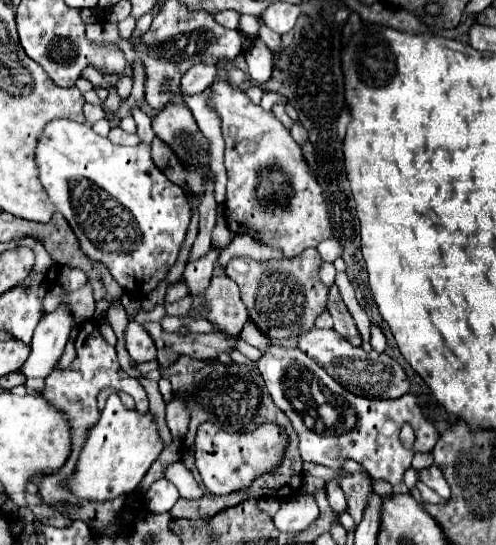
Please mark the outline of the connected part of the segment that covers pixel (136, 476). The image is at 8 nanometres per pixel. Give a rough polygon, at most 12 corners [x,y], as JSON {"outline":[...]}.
{"outline":[[111,393],[67,487],[137,489],[163,441],[153,413]]}

